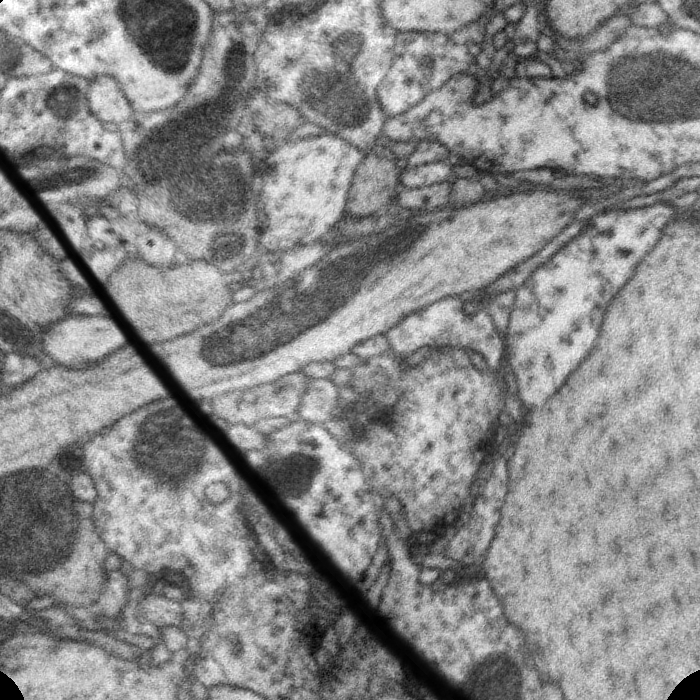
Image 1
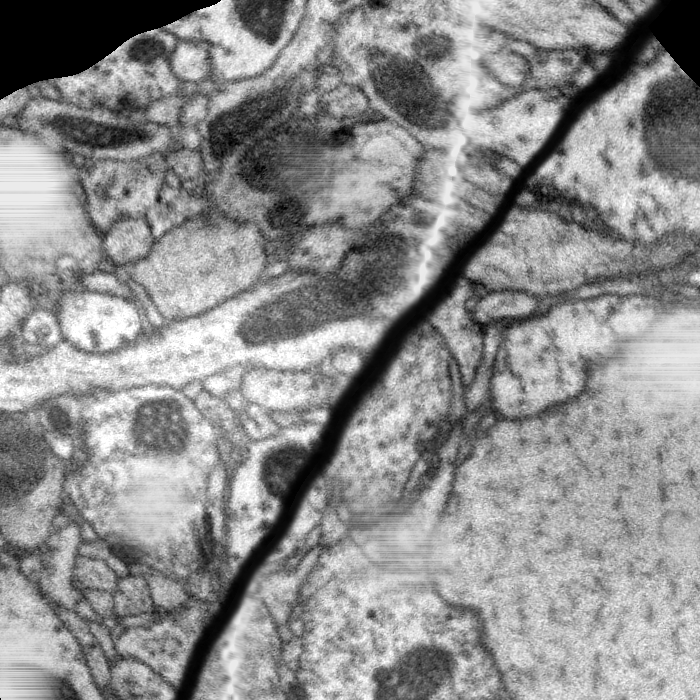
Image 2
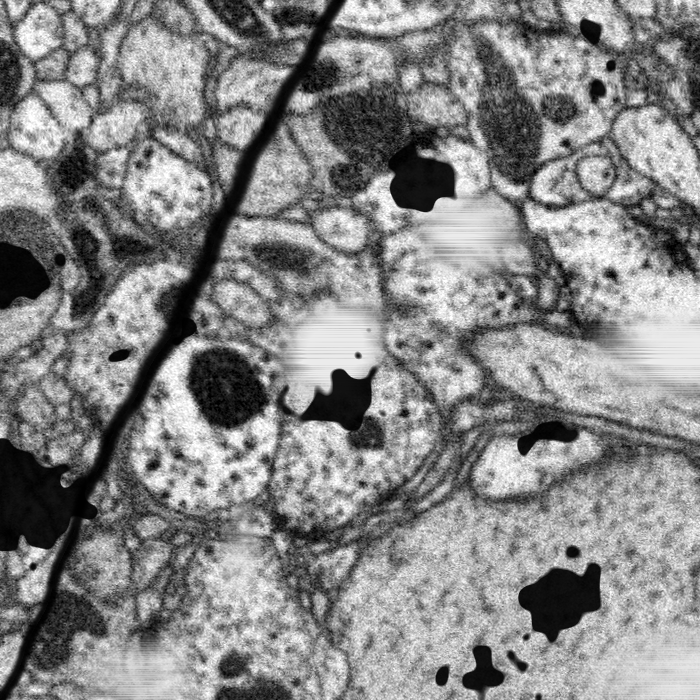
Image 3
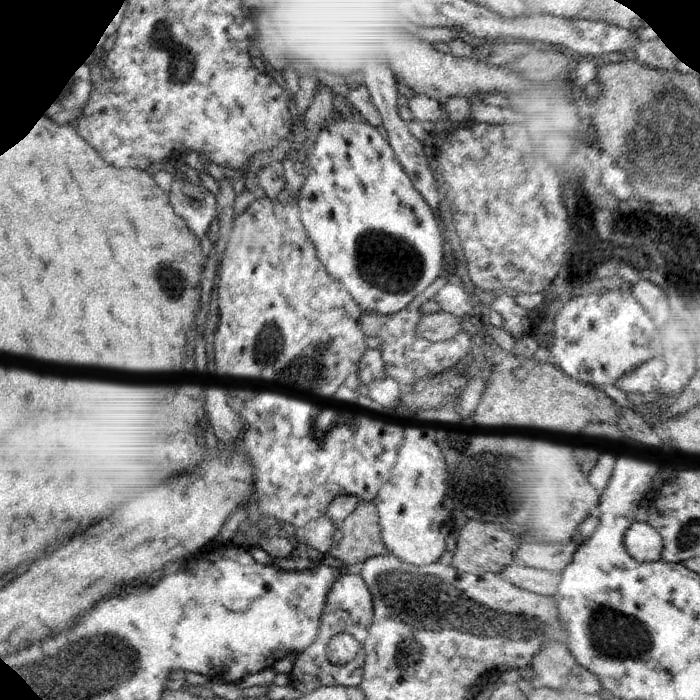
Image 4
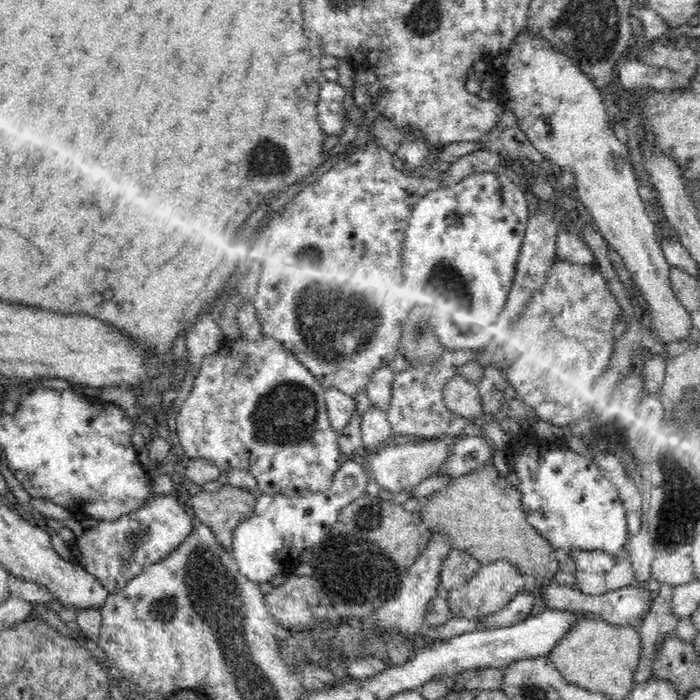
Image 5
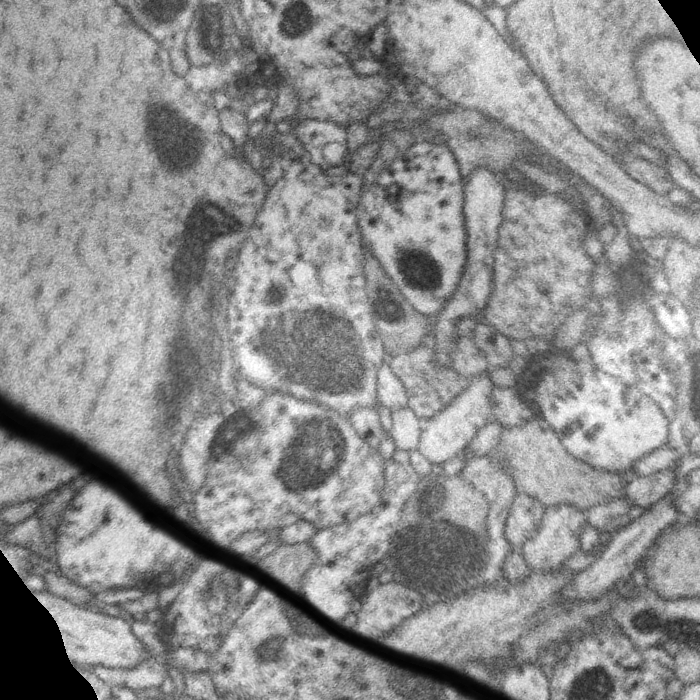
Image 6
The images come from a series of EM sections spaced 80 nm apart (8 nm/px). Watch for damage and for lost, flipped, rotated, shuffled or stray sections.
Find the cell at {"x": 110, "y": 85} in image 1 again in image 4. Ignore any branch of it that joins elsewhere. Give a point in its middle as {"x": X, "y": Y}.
{"x": 641, "y": 542}

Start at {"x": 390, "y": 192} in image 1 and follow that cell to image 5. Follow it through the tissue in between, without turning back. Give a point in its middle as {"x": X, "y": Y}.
{"x": 224, "y": 509}

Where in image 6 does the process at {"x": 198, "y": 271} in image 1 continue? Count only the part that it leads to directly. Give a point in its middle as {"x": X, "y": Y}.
{"x": 537, "y": 462}

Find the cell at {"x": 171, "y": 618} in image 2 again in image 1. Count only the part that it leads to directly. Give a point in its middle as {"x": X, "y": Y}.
{"x": 152, "y": 467}

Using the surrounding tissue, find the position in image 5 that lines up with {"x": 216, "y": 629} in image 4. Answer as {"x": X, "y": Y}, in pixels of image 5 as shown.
{"x": 60, "y": 451}

